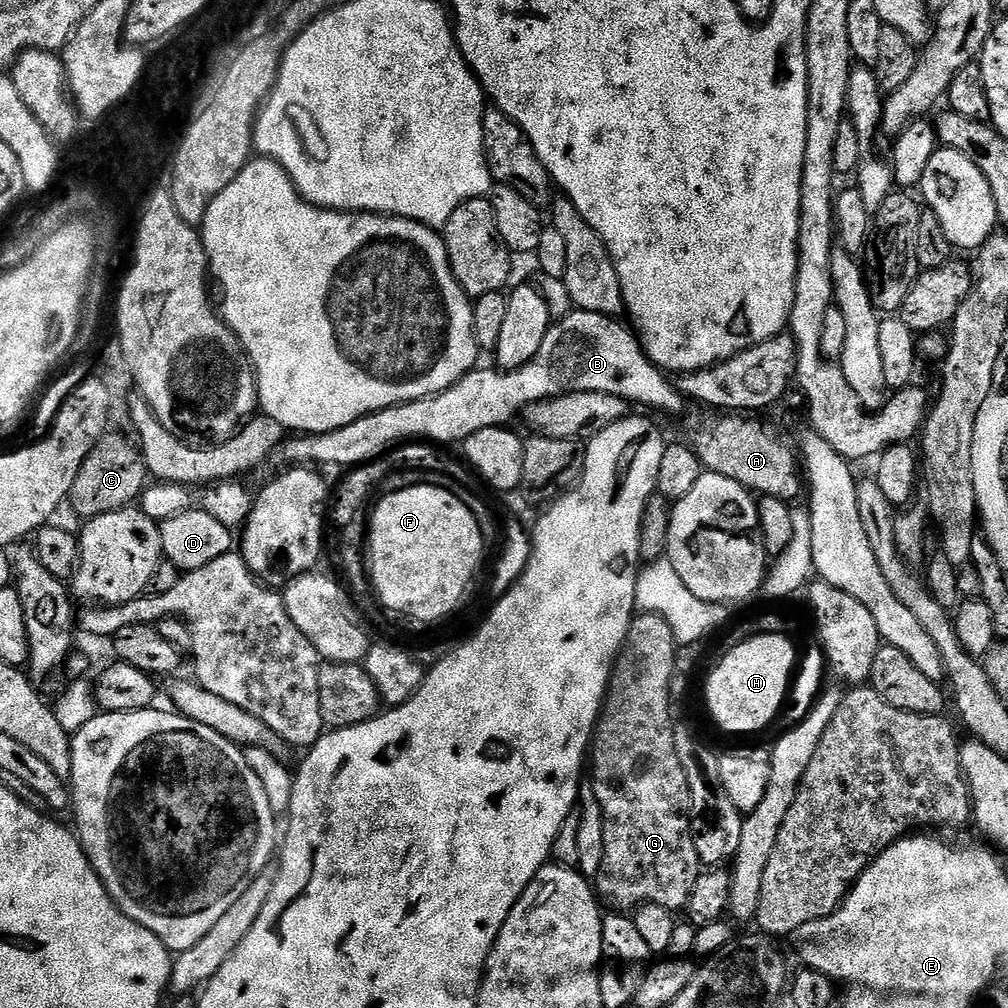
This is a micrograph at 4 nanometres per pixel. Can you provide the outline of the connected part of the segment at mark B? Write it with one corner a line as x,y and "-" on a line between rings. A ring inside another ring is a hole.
579,310
569,311
548,325
546,338
542,338
542,346
538,346
538,354
530,358
520,368
497,370
495,367
477,367
467,372
454,386
447,388
436,396
427,396
414,402
399,404
393,408
383,408
369,416
350,422
350,426
342,426
333,432
319,434
296,434
288,445
285,443
284,456
293,465
320,466
316,464
337,464
340,470
351,470
370,460
379,460
389,450
403,445
405,442
431,442
433,445
456,444
463,445
470,434
478,434
478,430
486,430
497,426
508,426
512,419
519,417
529,404
539,400
549,400
551,396
561,396
567,392
601,392
614,394
628,401
629,405
641,404
644,408
653,408
656,412
680,412
686,404
686,398
680,393
679,387
672,384
667,375
657,368
643,348
631,327
620,325
619,319
593,312

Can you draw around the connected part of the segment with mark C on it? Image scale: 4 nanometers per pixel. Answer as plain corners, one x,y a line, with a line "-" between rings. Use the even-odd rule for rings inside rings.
112,430
93,446
82,462
82,468
74,478
70,505
83,518
110,514
119,508
135,505
149,480
148,468
144,465
139,447
133,441
131,444
122,433

